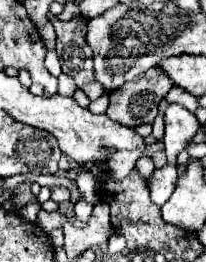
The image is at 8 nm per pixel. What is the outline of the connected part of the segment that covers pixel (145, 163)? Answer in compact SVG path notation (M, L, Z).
M143 156L141 157L135 165L138 173L143 176L146 180L150 178L153 171L155 170L154 162L151 157Z

